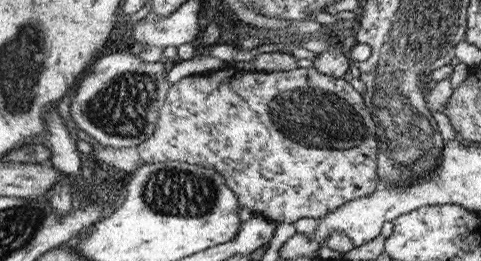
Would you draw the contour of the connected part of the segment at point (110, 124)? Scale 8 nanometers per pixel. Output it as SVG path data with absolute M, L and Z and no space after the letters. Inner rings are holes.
M119 50L102 53L83 75L71 100L71 117L78 128L100 144L111 148L137 147L153 134L159 120L159 110L171 88L167 80L169 66L163 59L146 62L135 54Z

